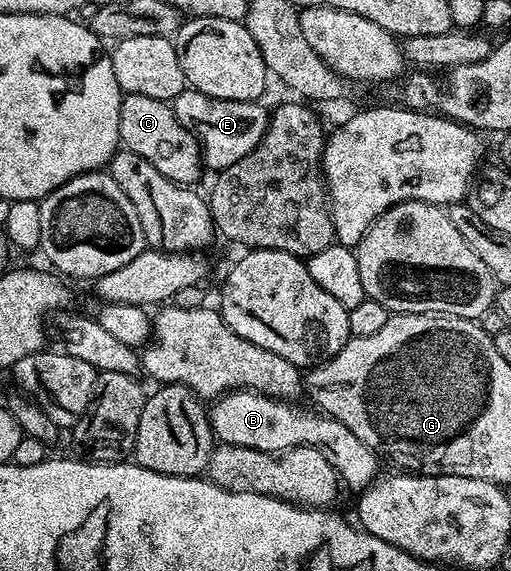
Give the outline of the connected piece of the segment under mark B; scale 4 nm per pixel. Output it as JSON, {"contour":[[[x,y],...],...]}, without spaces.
{"contour":[[[228,391],[227,394],[219,396],[214,400],[209,411],[211,430],[219,443],[229,445],[241,445],[251,449],[262,451],[284,451],[290,447],[312,447],[333,465],[333,469],[339,474],[340,480],[356,491],[366,490],[378,476],[377,462],[379,457],[359,437],[354,436],[341,421],[337,421],[331,415],[324,415],[310,406],[298,407],[300,404],[295,401],[288,401],[269,395],[259,395],[255,391]]]}

